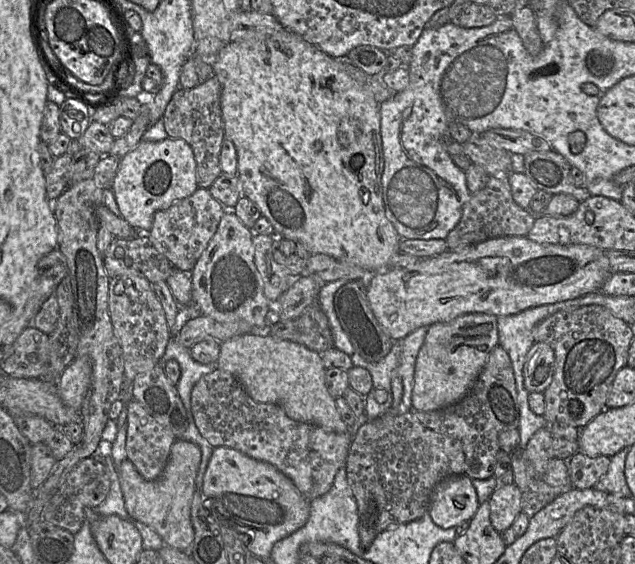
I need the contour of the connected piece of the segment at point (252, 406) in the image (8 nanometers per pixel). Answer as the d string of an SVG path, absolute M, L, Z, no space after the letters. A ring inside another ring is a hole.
M218 367L202 376L193 387L191 409L196 426L212 447L233 448L254 459L274 465L293 481L309 501L331 489L337 471L346 464L353 440L350 431L336 433L313 424L295 421L276 404L256 402L234 375Z

